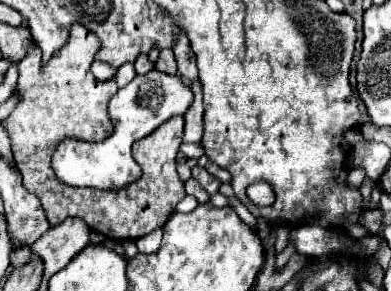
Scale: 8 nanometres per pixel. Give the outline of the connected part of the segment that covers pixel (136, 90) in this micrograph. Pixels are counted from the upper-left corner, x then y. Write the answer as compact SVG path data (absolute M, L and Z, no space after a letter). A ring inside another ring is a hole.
M150 70L144 76L136 76L110 98L108 112L114 124L114 132L104 142L86 142L76 138L64 138L58 142L52 154L52 170L56 178L66 186L88 186L100 190L118 190L136 182L142 176L142 170L132 158L132 144L154 132L172 116L182 116L192 100L192 90L178 74L170 76L158 70Z

